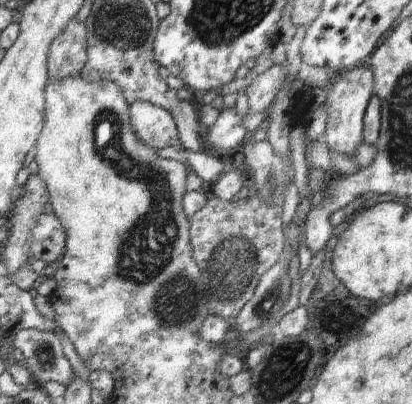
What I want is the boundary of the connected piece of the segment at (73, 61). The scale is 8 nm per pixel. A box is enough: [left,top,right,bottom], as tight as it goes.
[47,17,87,79]

